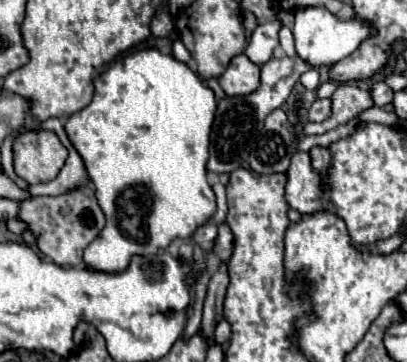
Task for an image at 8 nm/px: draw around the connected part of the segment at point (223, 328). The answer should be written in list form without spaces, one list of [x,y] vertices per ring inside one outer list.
[[[222,317],[222,319],[218,321],[218,325],[216,325],[214,339],[216,339],[216,343],[224,343],[224,341],[230,339],[230,323],[228,323],[224,317]]]

